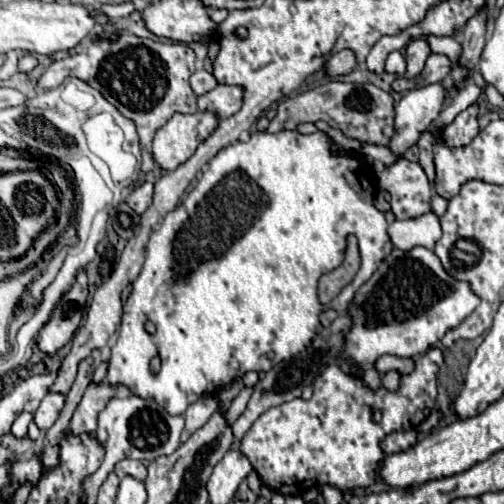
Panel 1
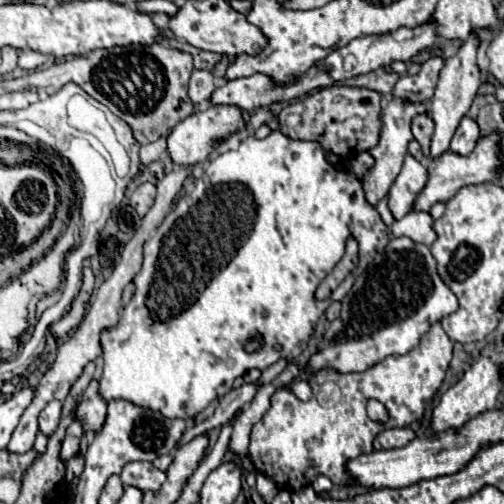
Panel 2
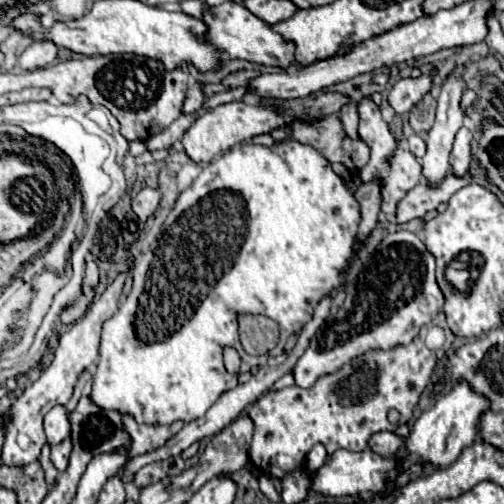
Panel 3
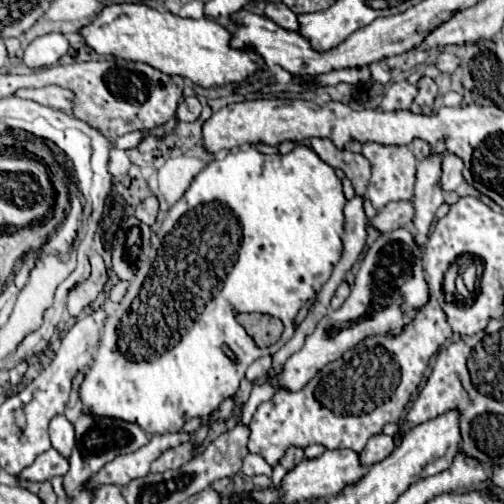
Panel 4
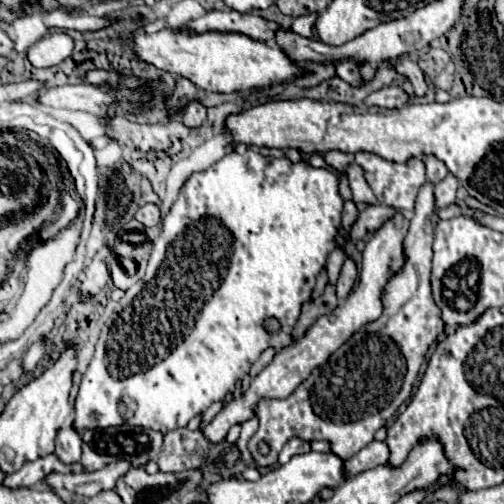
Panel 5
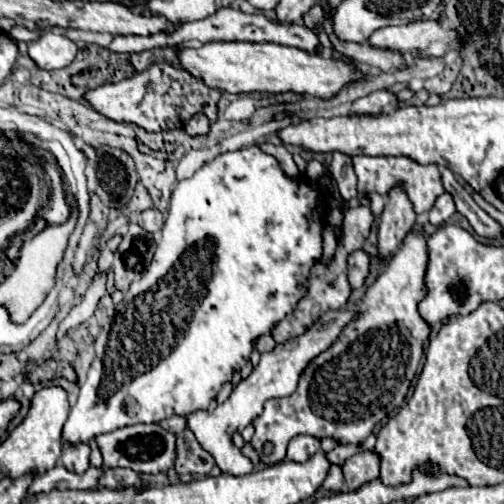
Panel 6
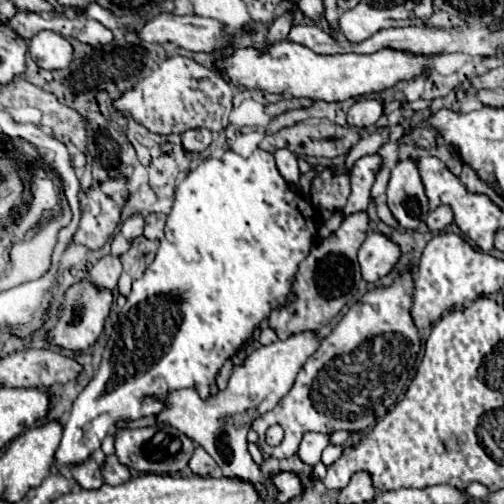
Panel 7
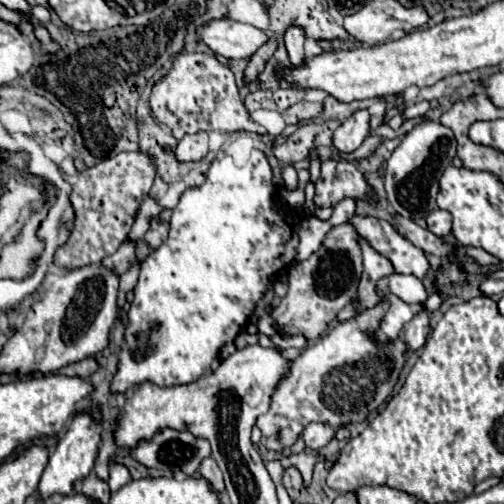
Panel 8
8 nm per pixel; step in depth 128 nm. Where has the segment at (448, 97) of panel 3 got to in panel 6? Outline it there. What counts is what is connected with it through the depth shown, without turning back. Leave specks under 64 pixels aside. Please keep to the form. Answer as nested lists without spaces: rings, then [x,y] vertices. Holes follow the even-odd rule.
[[[412,230],[386,270],[368,286],[356,308],[358,318],[348,322],[338,340],[310,362],[300,376],[296,392],[264,404],[264,412],[252,422],[256,432],[250,442],[256,450],[262,450],[266,442],[274,446],[272,454],[264,456],[262,462],[282,462],[288,442],[300,434],[316,438],[330,436],[340,444],[358,444],[372,434],[374,426],[382,422],[388,412],[402,404],[416,376],[424,340],[430,336],[430,326],[420,318],[416,308],[426,294],[426,262],[426,240],[420,230]]]

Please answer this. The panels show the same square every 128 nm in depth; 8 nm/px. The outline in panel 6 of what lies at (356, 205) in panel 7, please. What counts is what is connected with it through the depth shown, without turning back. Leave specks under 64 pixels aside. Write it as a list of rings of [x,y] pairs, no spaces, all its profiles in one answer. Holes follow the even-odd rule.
[[[354,156],[352,162],[354,162],[356,176],[358,176],[358,200],[366,198],[366,194],[372,194],[372,192],[386,194],[386,192],[390,192],[390,188],[394,184],[402,182],[416,212],[422,214],[428,212],[434,205],[436,198],[444,192],[442,176],[440,176],[440,170],[436,164],[422,166],[408,156]]]

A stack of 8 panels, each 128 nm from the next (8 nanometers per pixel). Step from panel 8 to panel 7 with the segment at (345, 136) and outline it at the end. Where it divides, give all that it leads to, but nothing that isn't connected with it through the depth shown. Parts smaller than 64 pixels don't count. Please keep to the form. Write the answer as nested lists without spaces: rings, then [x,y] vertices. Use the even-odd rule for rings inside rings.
[[[358,100],[350,110],[348,110],[348,124],[356,128],[370,128],[378,122],[382,116],[382,102],[380,100]]]

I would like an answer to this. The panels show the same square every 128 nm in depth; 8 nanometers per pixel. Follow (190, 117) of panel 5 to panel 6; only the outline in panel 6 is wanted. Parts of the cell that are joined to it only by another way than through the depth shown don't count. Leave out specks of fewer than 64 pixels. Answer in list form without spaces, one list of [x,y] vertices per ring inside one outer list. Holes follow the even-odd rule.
[[[192,116],[192,120],[186,124],[184,130],[190,136],[206,136],[210,130],[210,122],[206,116]]]

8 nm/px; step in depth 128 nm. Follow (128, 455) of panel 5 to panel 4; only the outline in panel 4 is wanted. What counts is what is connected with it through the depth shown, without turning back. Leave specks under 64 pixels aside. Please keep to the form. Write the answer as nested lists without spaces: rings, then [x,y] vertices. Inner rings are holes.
[[[82,414],[76,420],[74,428],[76,428],[76,448],[70,456],[70,470],[64,476],[64,490],[68,496],[72,496],[84,484],[84,480],[96,474],[104,464],[112,462],[118,454],[130,454],[150,442],[148,434],[140,426],[116,418],[96,418],[96,416]]]

